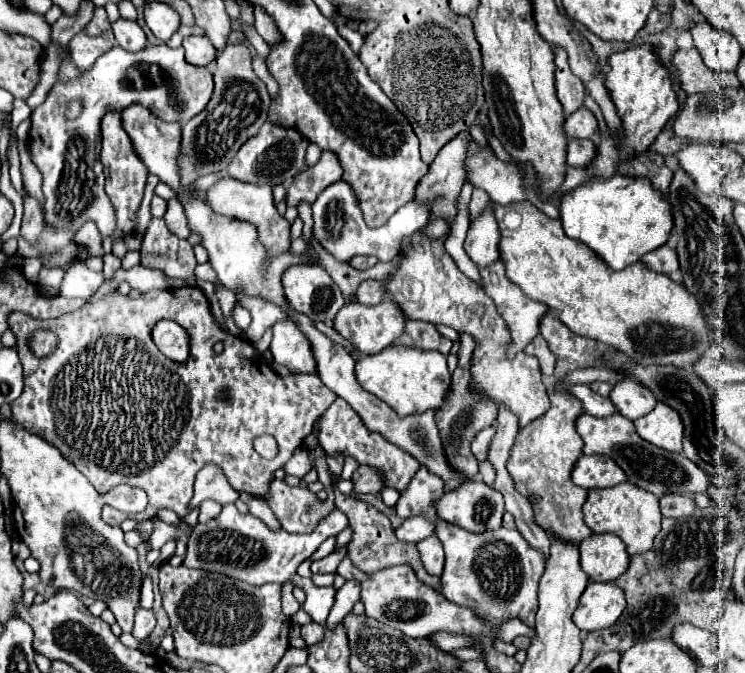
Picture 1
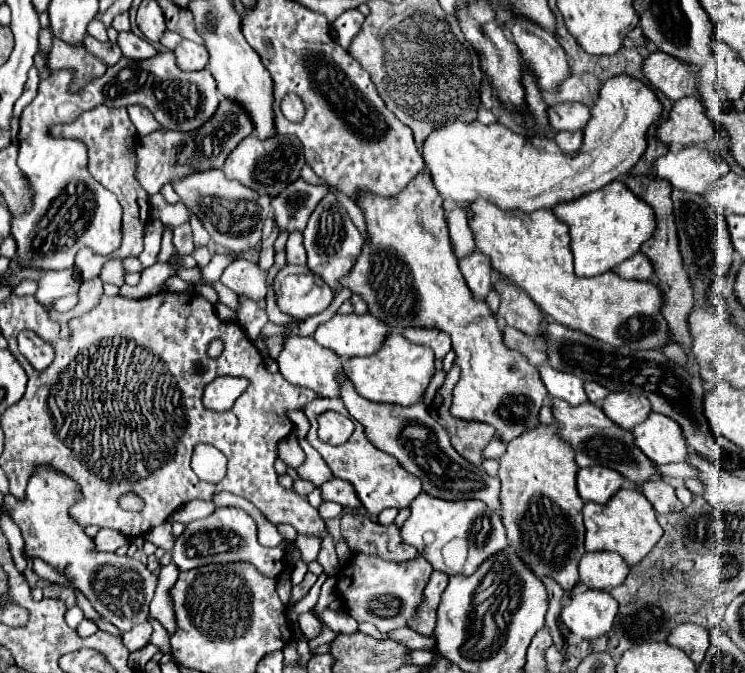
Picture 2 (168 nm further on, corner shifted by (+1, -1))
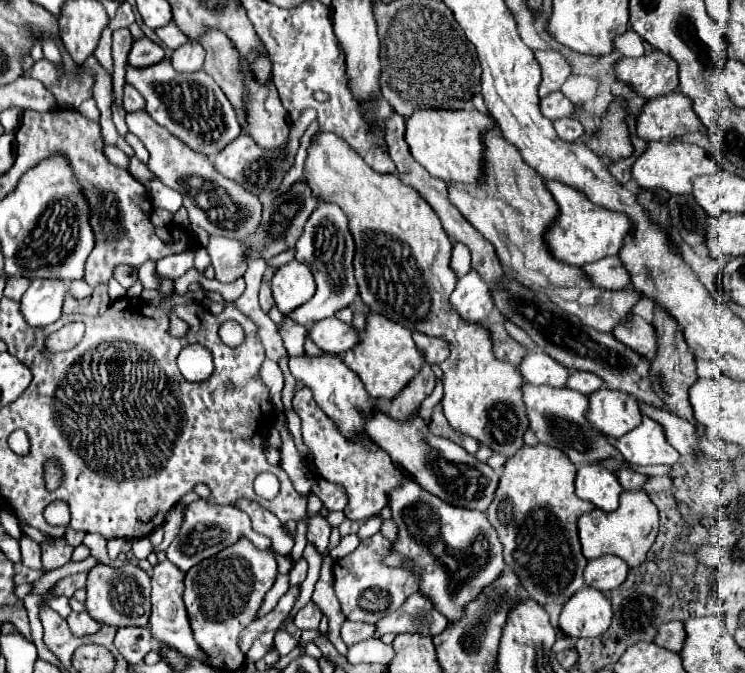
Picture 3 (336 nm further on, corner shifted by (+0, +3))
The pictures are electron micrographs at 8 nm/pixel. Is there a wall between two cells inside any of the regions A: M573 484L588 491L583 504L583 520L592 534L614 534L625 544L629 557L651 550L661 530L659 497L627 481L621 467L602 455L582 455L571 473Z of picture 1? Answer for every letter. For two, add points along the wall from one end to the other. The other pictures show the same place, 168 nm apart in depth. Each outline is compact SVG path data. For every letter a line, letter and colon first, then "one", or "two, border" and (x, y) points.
A: two, border (626, 481), (621, 481), (611, 487), (591, 488), (588, 491)

